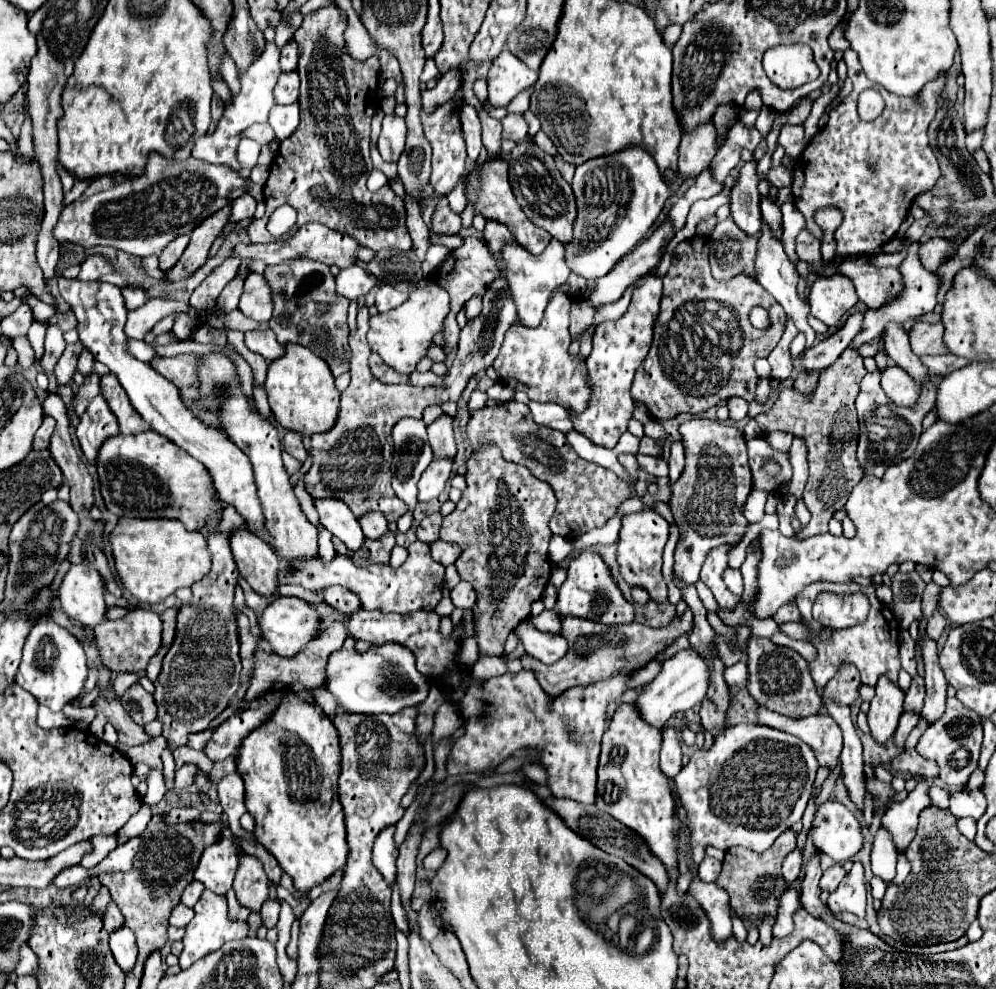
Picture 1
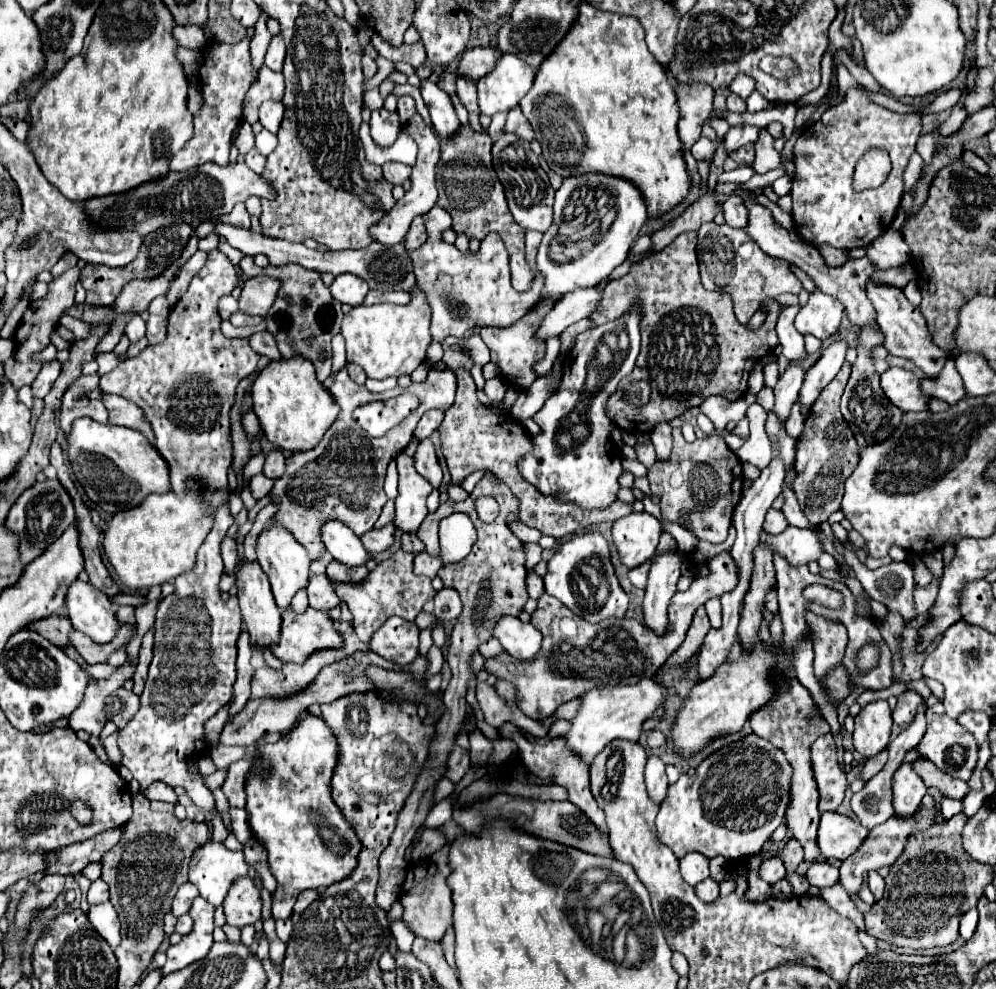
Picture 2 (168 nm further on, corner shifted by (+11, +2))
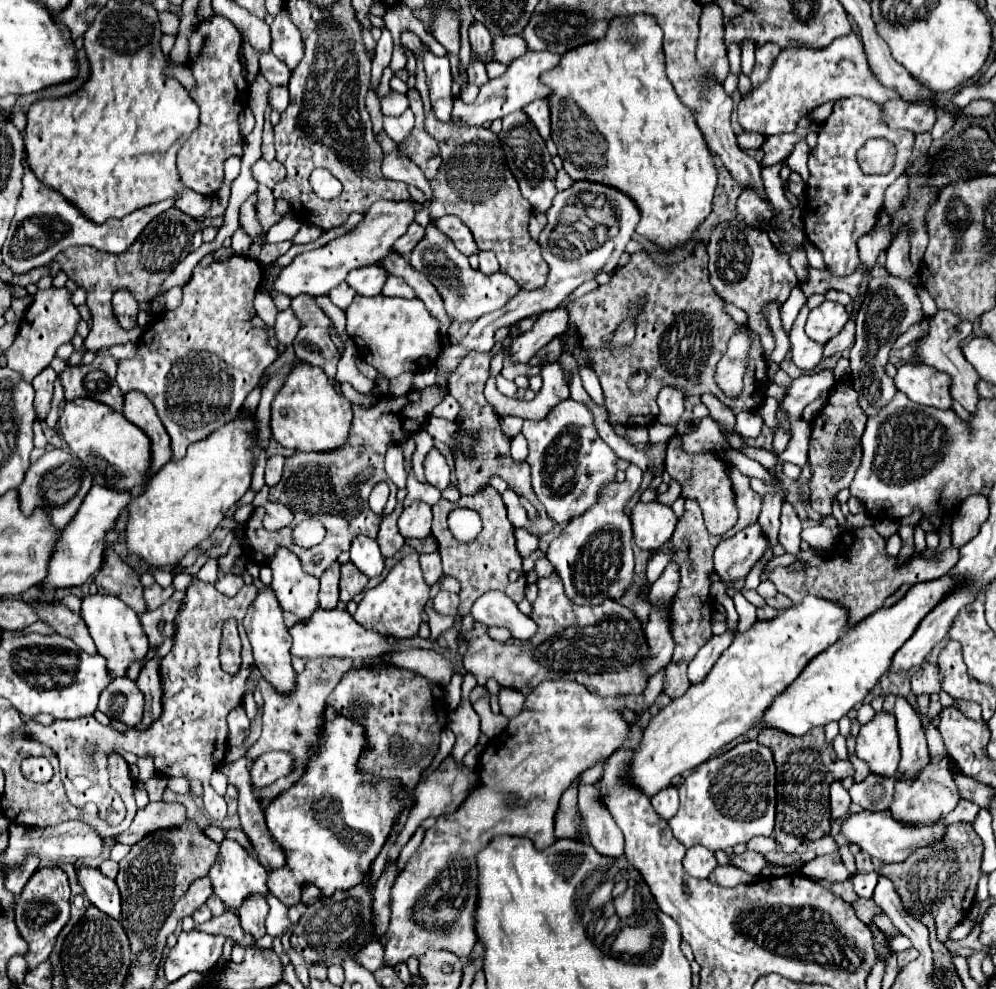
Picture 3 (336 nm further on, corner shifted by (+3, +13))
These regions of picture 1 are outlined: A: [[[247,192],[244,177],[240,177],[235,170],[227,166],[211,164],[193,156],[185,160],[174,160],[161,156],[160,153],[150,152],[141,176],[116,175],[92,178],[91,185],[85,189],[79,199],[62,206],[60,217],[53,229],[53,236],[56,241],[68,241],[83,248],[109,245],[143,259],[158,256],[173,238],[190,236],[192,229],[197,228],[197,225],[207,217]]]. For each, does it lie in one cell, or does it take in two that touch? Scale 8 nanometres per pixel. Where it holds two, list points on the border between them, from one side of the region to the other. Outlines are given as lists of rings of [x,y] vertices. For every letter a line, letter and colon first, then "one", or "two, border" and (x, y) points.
A: one

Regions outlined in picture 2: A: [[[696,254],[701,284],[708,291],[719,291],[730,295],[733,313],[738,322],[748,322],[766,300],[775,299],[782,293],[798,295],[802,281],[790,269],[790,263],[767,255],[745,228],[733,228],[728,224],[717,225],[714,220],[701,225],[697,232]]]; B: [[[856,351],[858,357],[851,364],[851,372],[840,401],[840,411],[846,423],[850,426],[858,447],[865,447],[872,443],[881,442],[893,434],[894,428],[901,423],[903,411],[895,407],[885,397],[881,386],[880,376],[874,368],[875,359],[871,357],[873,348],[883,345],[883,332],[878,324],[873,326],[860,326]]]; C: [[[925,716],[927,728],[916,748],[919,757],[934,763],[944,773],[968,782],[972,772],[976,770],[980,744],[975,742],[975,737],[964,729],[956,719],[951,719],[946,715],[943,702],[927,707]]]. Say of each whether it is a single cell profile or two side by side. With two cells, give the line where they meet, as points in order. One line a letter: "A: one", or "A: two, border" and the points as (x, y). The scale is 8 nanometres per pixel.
A: one
B: one
C: one

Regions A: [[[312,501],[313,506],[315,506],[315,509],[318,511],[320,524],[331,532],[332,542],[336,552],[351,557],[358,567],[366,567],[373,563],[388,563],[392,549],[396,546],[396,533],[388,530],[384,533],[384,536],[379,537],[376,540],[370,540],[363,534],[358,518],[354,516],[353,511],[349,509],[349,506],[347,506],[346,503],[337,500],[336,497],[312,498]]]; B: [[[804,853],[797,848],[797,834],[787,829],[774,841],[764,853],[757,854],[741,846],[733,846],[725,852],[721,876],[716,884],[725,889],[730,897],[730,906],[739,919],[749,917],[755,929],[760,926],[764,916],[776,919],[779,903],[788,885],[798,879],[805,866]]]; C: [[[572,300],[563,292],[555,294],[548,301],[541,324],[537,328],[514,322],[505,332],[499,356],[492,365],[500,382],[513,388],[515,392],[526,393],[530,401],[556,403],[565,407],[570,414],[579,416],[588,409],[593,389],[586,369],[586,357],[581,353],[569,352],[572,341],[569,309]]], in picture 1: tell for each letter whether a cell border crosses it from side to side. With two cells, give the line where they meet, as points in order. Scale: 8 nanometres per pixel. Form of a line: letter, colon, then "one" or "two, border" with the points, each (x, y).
A: two, border (332, 536), (336, 536), (348, 548), (354, 551), (363, 544), (366, 538)
B: two, border (796, 848), (781, 862), (781, 874), (789, 882)
C: one

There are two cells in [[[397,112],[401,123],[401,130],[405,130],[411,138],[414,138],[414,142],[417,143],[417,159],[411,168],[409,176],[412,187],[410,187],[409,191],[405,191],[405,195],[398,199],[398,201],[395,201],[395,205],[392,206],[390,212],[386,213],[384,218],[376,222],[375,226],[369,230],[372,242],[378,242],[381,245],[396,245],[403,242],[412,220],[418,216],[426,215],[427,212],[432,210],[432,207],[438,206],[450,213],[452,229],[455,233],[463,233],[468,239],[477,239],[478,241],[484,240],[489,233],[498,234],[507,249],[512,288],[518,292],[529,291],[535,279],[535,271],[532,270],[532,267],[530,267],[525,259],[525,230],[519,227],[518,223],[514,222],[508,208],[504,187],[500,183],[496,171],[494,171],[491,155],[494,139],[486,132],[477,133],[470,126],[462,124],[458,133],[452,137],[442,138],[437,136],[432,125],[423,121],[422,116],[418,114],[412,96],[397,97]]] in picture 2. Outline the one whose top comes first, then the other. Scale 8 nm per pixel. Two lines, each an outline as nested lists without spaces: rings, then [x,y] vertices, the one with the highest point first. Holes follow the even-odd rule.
[[[412,96],[397,97],[397,112],[401,123],[401,130],[405,130],[407,134],[414,138],[417,143],[417,159],[411,168],[409,176],[410,187],[409,191],[405,191],[405,195],[395,201],[389,213],[384,215],[384,218],[376,222],[375,226],[369,230],[372,242],[378,242],[381,245],[396,245],[403,242],[407,231],[409,231],[412,220],[418,216],[424,216],[427,212],[435,207],[438,200],[438,190],[436,188],[436,167],[440,157],[440,141],[433,130],[432,125],[427,124],[422,120],[422,116],[418,114],[415,106],[415,101]]]
[[[468,125],[460,126],[458,133],[449,138],[438,136],[440,141],[440,157],[436,167],[436,188],[438,190],[438,200],[435,206],[450,213],[452,217],[452,229],[455,233],[463,233],[468,239],[484,240],[489,233],[498,234],[502,243],[504,243],[510,264],[512,288],[518,292],[529,291],[532,288],[535,279],[535,271],[527,263],[524,254],[525,234],[524,229],[514,222],[508,202],[505,196],[504,187],[500,183],[496,171],[493,167],[493,158],[491,155],[493,138],[486,132],[477,133]]]

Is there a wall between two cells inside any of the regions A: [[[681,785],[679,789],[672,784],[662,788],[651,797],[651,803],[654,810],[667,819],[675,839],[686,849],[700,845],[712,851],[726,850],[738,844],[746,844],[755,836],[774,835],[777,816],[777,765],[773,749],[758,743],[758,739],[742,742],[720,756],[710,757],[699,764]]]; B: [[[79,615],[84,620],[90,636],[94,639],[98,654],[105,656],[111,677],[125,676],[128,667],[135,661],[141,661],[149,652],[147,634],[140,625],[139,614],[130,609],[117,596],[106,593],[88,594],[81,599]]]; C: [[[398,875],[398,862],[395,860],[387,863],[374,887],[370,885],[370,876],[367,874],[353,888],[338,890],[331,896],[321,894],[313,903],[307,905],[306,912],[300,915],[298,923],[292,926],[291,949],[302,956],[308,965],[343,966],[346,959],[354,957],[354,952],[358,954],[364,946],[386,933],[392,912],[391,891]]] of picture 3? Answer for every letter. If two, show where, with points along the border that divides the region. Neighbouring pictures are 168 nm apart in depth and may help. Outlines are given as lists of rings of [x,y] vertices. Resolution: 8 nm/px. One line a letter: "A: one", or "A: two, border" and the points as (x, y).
A: two, border (679, 789), (678, 807), (667, 819)
B: one
C: two, border (373, 887), (373, 924), (374, 932), (378, 937)

